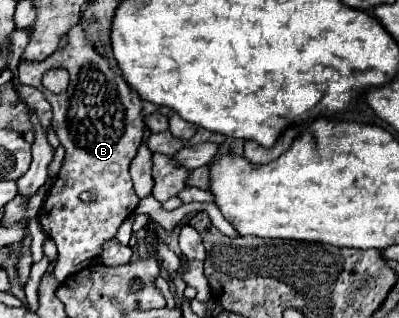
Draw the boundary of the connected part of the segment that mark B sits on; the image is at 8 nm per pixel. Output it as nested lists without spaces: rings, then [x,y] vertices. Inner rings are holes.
[[[80,24],[72,26],[66,38],[66,46],[48,60],[22,60],[16,70],[16,76],[24,86],[42,90],[52,104],[52,126],[60,144],[66,148],[66,160],[38,214],[42,230],[58,248],[58,262],[54,266],[54,276],[58,280],[72,276],[80,262],[96,258],[100,244],[116,238],[120,224],[136,210],[140,198],[132,188],[128,164],[142,142],[144,130],[138,92],[132,90],[122,76],[110,70],[106,58],[96,52],[84,28],[80,28]],[[58,66],[64,66],[70,74],[70,84],[64,94],[52,94],[42,86],[42,74]],[[84,190],[94,192],[96,200],[88,204],[82,202],[80,194]]]

